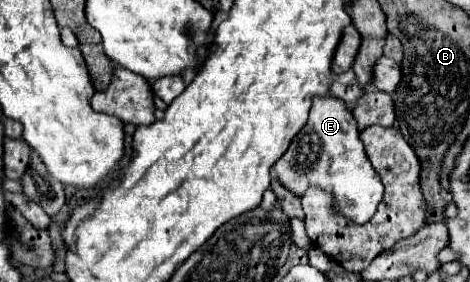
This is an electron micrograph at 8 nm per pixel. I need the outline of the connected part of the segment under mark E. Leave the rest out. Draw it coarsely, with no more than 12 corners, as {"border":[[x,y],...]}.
{"border":[[313,98],[295,152],[273,164],[295,196],[309,186],[357,224],[383,184],[345,102]]}

